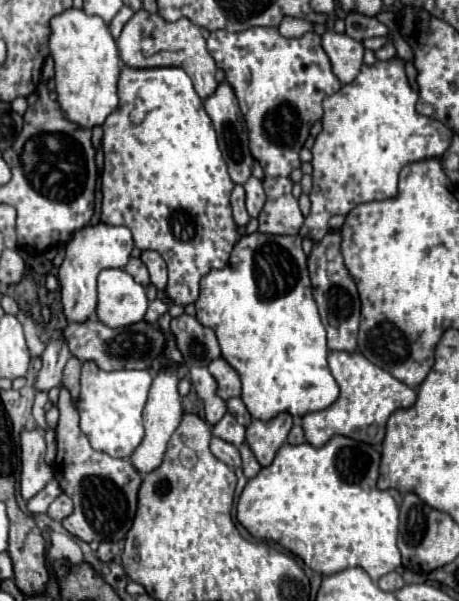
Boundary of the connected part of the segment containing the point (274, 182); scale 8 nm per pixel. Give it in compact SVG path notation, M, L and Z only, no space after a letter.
M252 27L238 33L228 31L212 31L208 37L208 51L214 57L216 65L224 69L226 81L234 87L240 109L246 119L248 137L250 137L250 151L254 159L264 169L264 191L268 195L268 201L258 217L260 231L272 233L272 235L296 235L304 223L304 215L300 213L298 199L292 195L292 181L290 171L300 167L300 149L304 141L308 139L310 127L322 117L322 99L336 93L340 89L340 81L332 71L330 59L326 51L322 49L320 35L310 31L302 37L282 37L276 27Z

